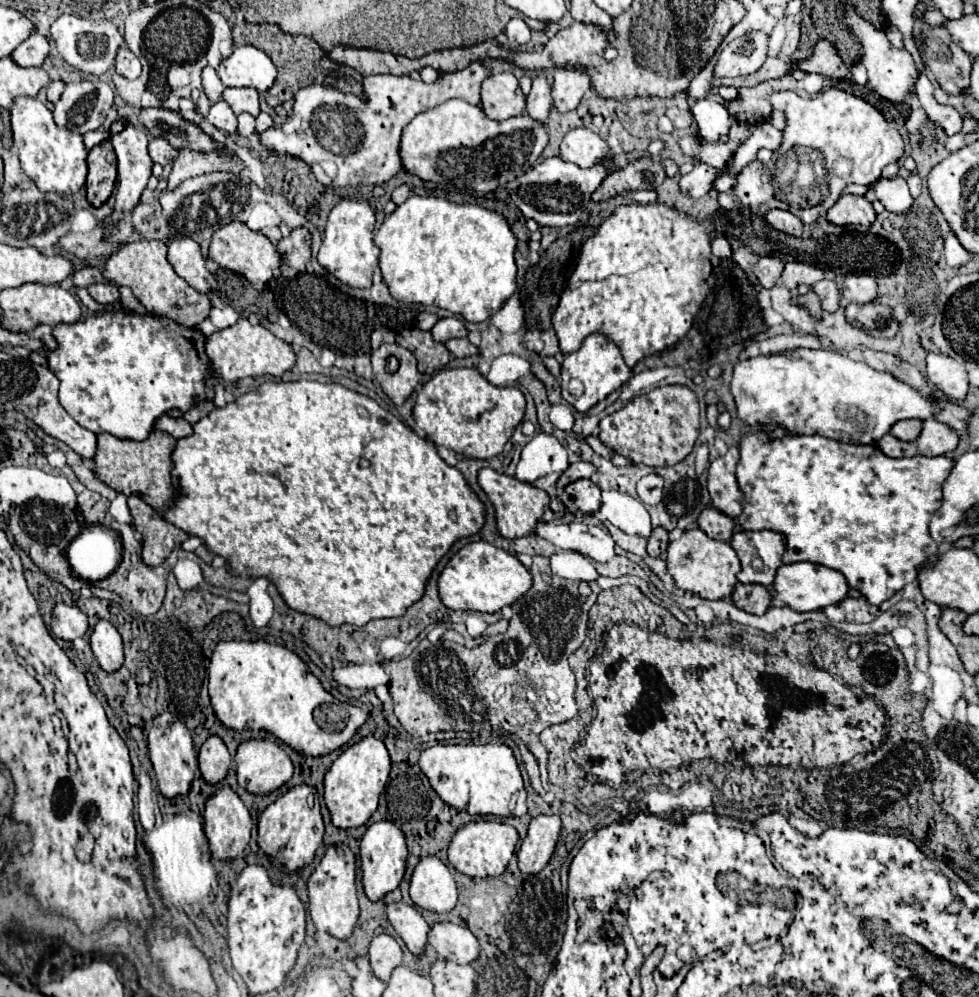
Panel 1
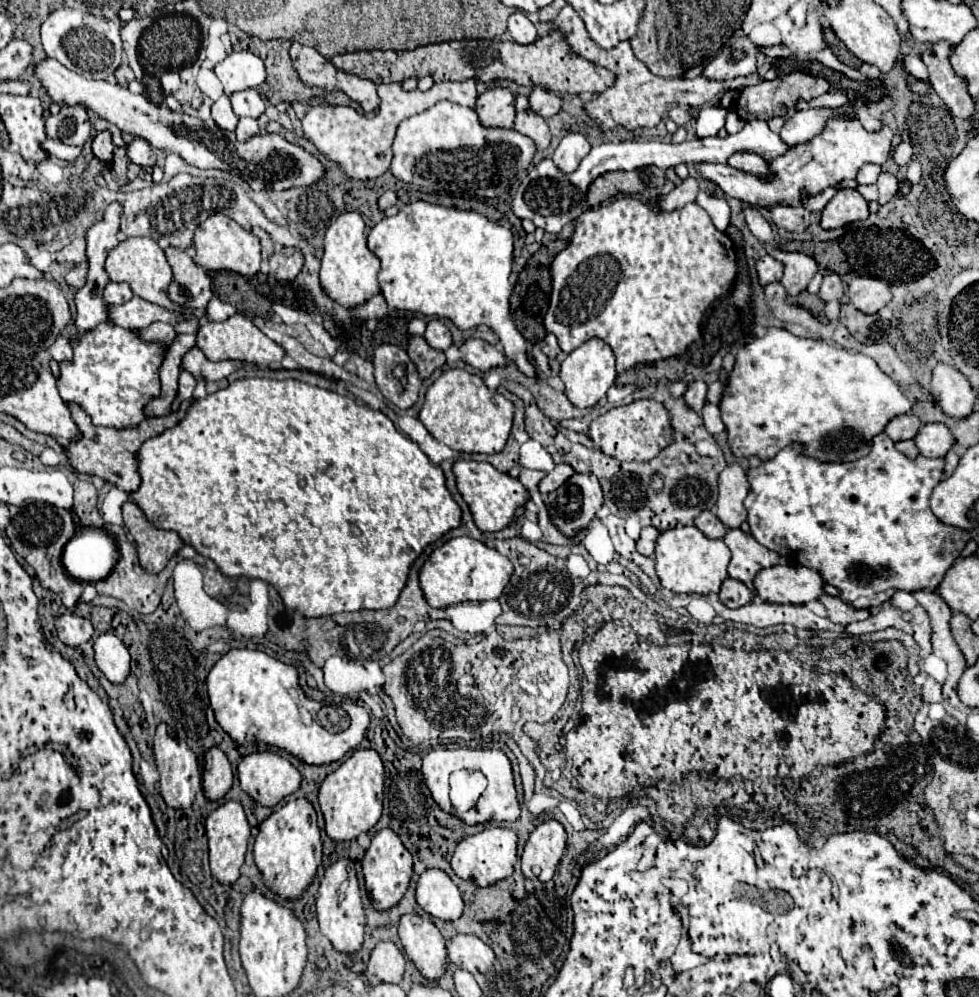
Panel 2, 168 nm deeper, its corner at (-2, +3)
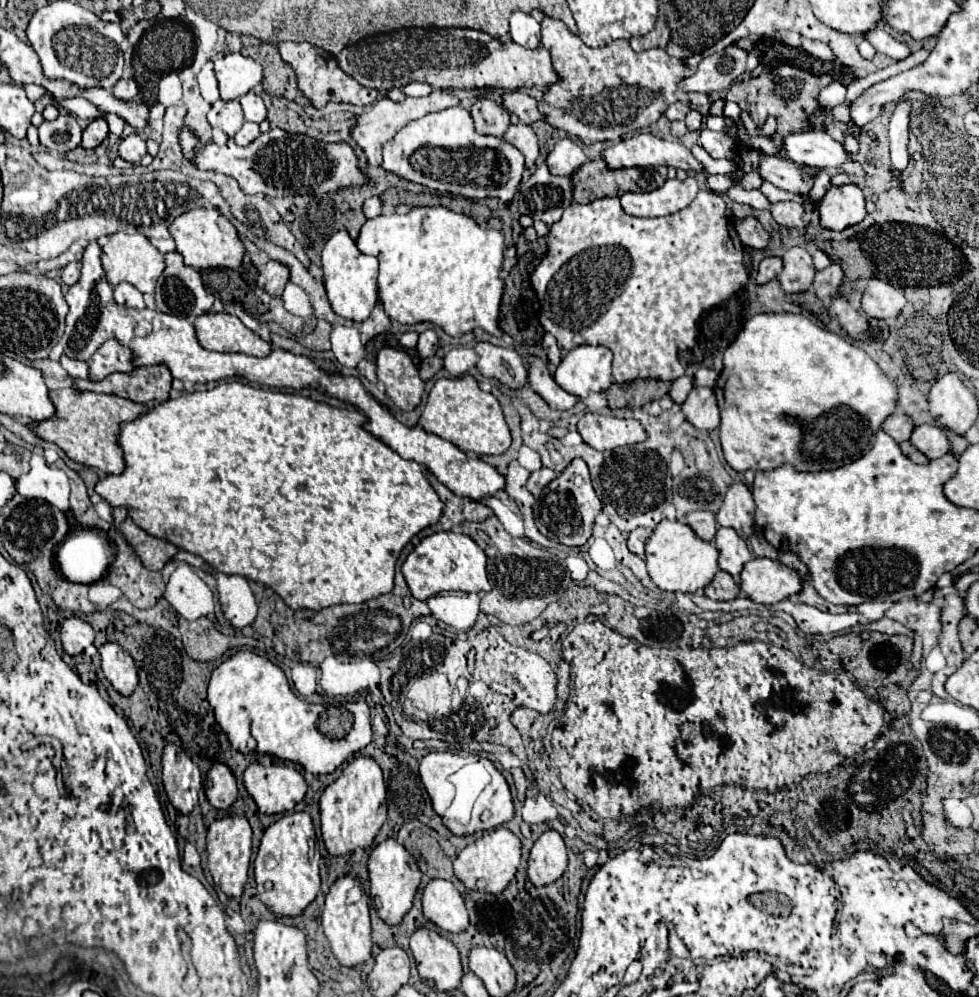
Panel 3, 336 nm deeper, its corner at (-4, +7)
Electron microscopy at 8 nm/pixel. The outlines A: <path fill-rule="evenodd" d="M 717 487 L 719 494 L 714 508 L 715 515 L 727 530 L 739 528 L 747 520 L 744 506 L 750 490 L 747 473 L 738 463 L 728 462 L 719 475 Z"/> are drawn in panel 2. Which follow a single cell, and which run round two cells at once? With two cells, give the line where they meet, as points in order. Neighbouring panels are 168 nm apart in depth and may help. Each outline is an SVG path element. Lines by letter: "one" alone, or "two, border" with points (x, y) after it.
A: one

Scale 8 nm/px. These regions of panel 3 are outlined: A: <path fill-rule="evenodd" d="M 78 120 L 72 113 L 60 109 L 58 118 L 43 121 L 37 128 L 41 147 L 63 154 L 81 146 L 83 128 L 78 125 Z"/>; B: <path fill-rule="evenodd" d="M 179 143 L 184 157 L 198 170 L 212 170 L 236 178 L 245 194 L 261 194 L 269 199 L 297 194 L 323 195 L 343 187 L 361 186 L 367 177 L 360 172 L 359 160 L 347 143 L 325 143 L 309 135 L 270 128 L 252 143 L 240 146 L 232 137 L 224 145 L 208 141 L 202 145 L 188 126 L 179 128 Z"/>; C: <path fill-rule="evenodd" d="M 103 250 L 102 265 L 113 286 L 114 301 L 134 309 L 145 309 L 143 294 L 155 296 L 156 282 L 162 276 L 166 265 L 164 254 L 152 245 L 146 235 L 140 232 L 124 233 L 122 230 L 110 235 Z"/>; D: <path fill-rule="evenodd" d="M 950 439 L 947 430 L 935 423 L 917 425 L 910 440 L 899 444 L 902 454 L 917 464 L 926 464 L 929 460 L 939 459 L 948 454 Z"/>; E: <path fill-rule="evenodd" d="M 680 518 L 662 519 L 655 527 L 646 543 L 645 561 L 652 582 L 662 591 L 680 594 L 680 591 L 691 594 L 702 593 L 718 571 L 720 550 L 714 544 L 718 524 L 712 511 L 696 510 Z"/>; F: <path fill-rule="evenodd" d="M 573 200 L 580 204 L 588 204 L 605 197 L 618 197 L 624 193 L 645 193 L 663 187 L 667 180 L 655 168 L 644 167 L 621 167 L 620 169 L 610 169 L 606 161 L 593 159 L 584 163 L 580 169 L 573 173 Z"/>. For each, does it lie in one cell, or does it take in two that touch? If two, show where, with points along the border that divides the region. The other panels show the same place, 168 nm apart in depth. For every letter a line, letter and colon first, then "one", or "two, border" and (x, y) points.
A: one
B: one
C: two, border (113, 286), (118, 282), (127, 281), (133, 284), (142, 294)
D: two, border (909, 441), (919, 450), (928, 460)
E: two, border (683, 520), (699, 536), (712, 542)
F: one

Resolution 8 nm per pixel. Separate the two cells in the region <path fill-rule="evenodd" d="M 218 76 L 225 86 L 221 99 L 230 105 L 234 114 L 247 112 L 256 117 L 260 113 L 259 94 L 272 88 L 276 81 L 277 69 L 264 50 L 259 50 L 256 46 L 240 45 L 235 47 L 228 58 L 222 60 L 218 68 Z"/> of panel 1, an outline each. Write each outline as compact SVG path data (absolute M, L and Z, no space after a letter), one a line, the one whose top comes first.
M240 45L222 60L218 76L225 87L252 87L265 93L276 81L277 69L264 50Z
M225 87L221 99L230 105L234 114L247 112L256 117L260 113L259 94L252 87Z

